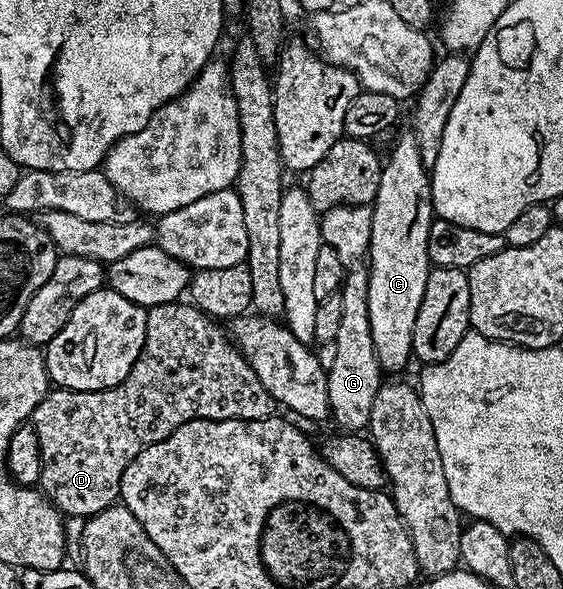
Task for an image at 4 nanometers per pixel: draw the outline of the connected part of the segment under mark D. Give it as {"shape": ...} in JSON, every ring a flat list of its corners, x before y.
{"shape":[[176,302,174,304,162,304,147,309,147,329,145,330,145,346,141,346,141,354,137,362,133,362,133,370,117,386,106,388,100,392,74,392,68,388,55,388,48,391,45,399,31,411,30,424,37,430,37,442,41,442,41,474,38,487,44,496,59,509,64,517,84,516,86,518,97,515,101,510,111,507,119,500,119,487,121,486,121,474,125,474,125,466,141,454,148,444,161,442,165,437,171,436,173,430,177,430,185,422,190,420,264,420,276,411,277,405,270,394,261,386,261,378,253,374,253,366,239,353,239,347,231,340,226,331,223,332,210,316,196,308,190,302]]}

